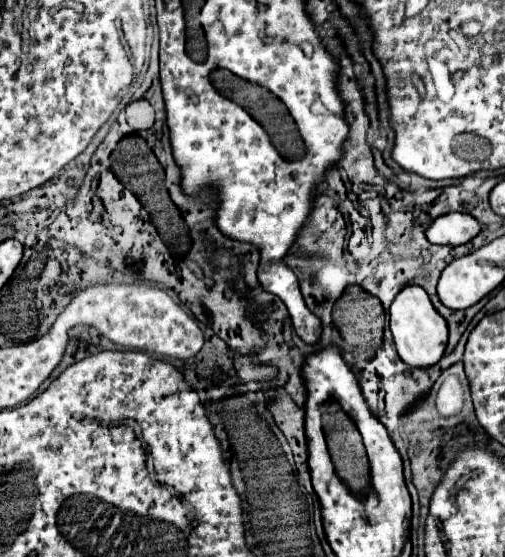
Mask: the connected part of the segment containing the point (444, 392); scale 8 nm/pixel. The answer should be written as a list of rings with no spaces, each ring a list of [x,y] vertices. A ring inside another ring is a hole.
[[[449,376],[437,392],[437,410],[443,418],[451,418],[461,412],[463,404],[465,404],[465,394],[461,380],[457,376]]]

